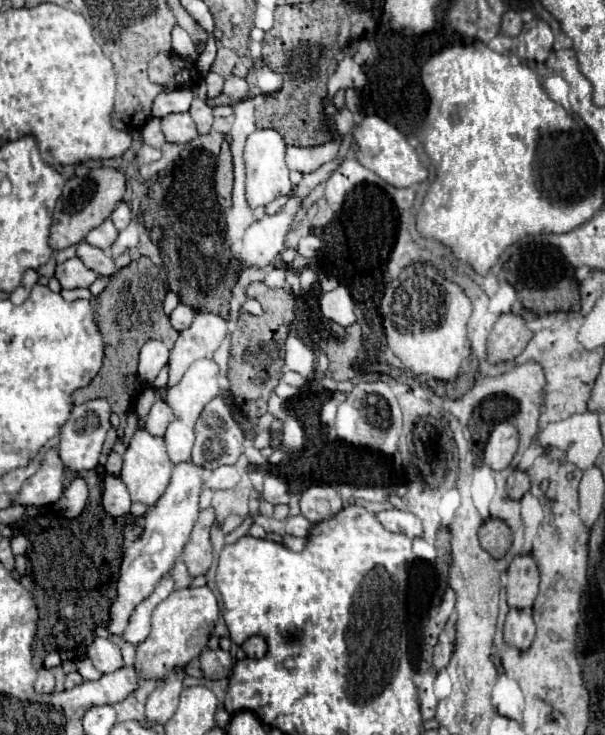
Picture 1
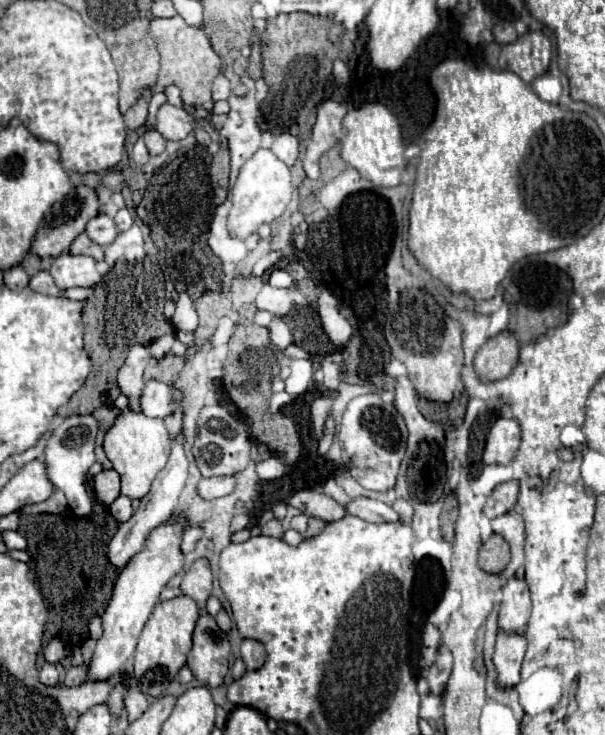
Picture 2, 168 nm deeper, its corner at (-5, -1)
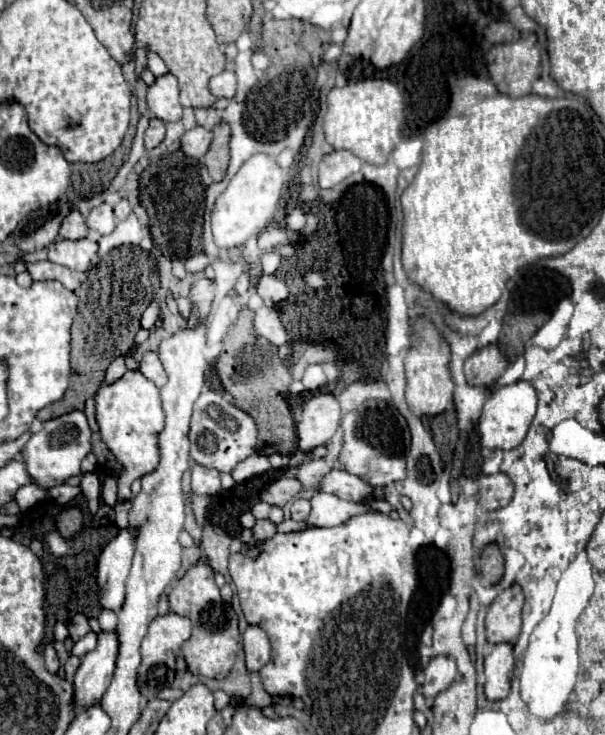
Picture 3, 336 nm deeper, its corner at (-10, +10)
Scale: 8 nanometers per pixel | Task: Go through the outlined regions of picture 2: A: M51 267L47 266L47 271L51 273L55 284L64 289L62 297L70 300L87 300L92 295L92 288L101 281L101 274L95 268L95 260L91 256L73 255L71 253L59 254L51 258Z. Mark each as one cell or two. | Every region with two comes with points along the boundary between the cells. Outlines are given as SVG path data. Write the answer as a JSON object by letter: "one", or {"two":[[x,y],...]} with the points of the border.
{"A":{"two":[[91,289],[78,286],[64,290]]}}

